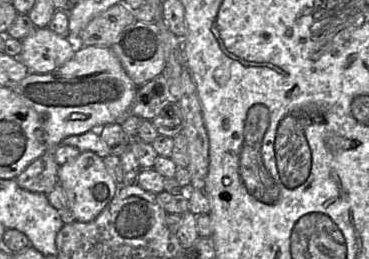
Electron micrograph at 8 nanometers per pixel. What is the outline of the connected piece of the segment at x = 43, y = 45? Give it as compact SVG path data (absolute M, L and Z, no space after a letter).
M48 27L36 28L21 40L22 51L19 59L29 73L52 72L69 61L74 55L72 44L67 36L61 36Z

